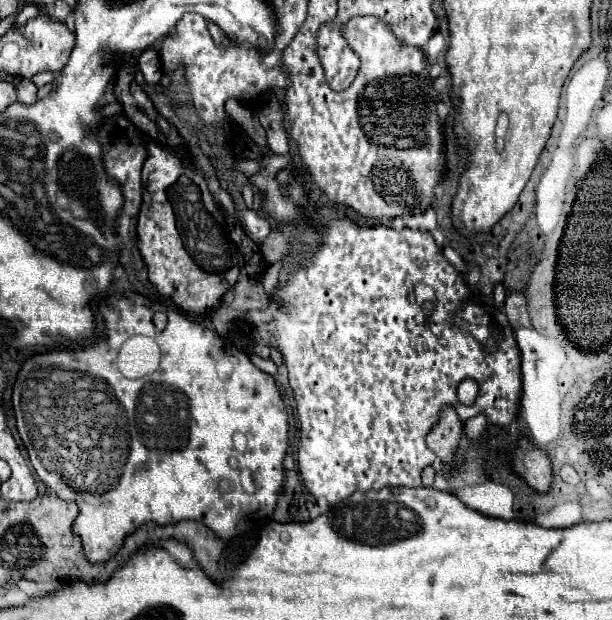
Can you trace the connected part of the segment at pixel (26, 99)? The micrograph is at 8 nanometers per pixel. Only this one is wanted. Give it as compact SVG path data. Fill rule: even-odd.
M22 79L16 87L16 95L18 95L18 101L20 103L26 103L26 105L32 105L36 103L36 91L38 87L30 81L30 79Z

